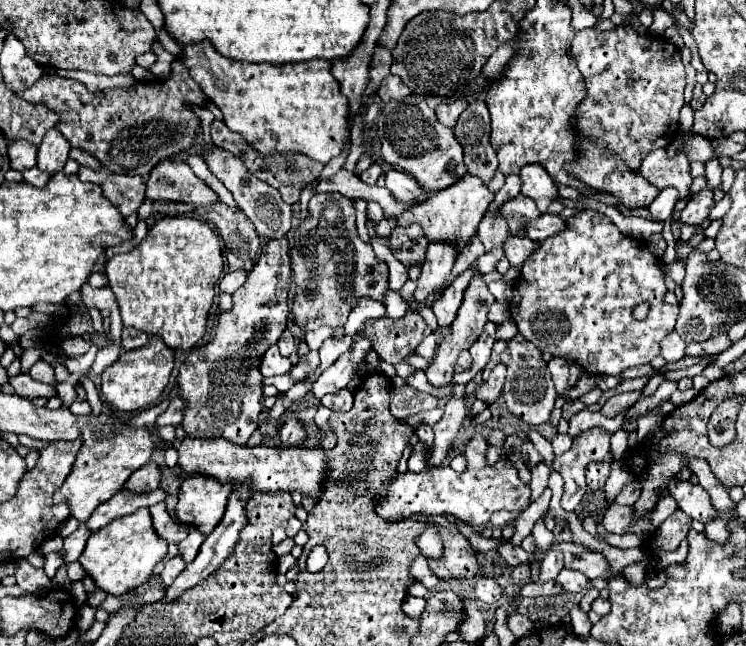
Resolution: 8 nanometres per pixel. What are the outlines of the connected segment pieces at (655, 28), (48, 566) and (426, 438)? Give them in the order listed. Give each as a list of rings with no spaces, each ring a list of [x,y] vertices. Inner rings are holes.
[[[660,7],[660,9],[654,11],[654,21],[652,21],[652,25],[648,27],[648,33],[652,33],[652,35],[662,35],[662,33],[664,33],[668,27],[672,27],[674,23],[676,23],[674,15],[668,13],[668,11],[664,11],[664,9]]]
[[[60,551],[49,554],[45,559],[45,562],[46,563],[44,564],[43,568],[45,569],[44,571],[46,571],[46,574],[50,579],[55,576],[57,569],[62,564],[64,564],[63,557]]]
[[[420,423],[420,425],[416,427],[416,435],[426,443],[426,449],[432,451],[432,439],[434,439],[434,435],[432,435],[432,427],[426,425],[426,423]]]

